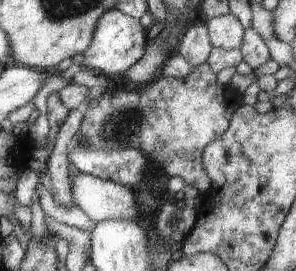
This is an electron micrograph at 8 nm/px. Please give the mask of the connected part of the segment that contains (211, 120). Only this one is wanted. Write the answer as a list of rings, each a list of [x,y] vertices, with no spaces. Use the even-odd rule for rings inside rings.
[[[205,62],[196,66],[186,77],[162,77],[145,83],[139,90],[118,90],[109,88],[97,99],[90,101],[84,110],[83,122],[78,132],[78,140],[91,149],[110,151],[113,149],[139,149],[151,162],[169,176],[181,176],[185,184],[198,190],[202,196],[210,191],[213,181],[202,162],[202,152],[210,143],[225,134],[230,127],[234,112],[243,105],[243,95],[230,84],[217,81],[216,74]]]

